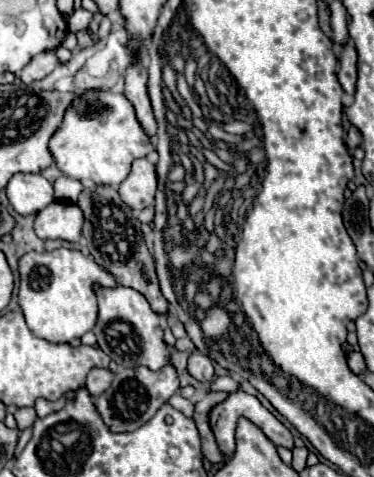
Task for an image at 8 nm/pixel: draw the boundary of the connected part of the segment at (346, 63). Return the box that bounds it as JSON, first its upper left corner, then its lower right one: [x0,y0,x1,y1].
[339,42,357,94]

